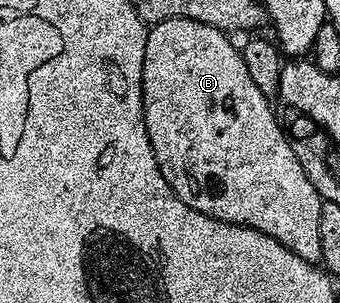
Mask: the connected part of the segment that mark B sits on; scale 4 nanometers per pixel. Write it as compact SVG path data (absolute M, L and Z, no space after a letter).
M191 19L160 21L147 30L146 44L144 45L144 73L142 74L142 104L144 105L144 121L146 122L148 141L152 141L152 149L156 153L160 173L164 177L164 181L168 181L168 185L174 190L176 197L180 197L180 201L184 201L184 205L225 223L256 229L268 237L280 241L280 245L292 249L292 253L296 253L296 257L302 257L304 261L317 264L322 258L320 213L324 200L312 185L312 181L308 181L308 173L304 173L304 165L300 165L300 157L296 157L296 153L292 153L292 145L287 139L285 131L282 130L279 116L276 114L271 100L264 93L260 93L260 88L252 82L252 76L244 66L241 50L237 46L233 47L230 44L230 39L231 36L227 32Z

